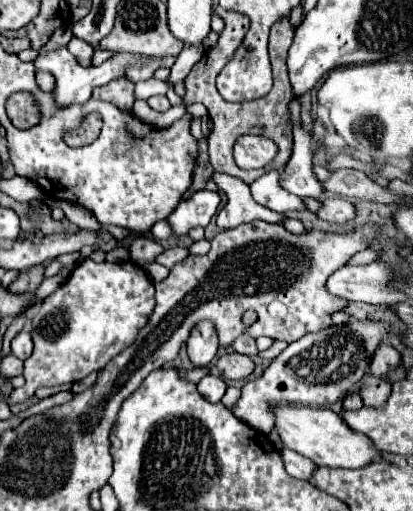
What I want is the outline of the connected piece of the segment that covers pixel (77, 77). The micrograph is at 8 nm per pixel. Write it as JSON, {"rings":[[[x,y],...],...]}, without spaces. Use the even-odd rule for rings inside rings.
{"rings":[[[62,47],[62,49],[48,51],[48,53],[44,53],[44,55],[39,55],[34,63],[36,63],[36,69],[50,71],[50,73],[56,77],[56,89],[54,89],[56,103],[58,103],[58,105],[70,105],[70,103],[84,103],[84,101],[88,101],[88,99],[92,97],[92,89],[94,89],[94,87],[106,85],[108,81],[122,77],[126,65],[134,65],[134,63],[150,61],[150,59],[154,59],[154,57],[142,57],[142,55],[130,55],[130,53],[118,53],[118,55],[114,55],[112,59],[108,59],[106,63],[102,63],[102,67],[90,67],[90,69],[84,69],[84,67],[80,67],[80,65],[76,63],[76,59],[74,59],[74,55],[68,51],[68,47]]]}

